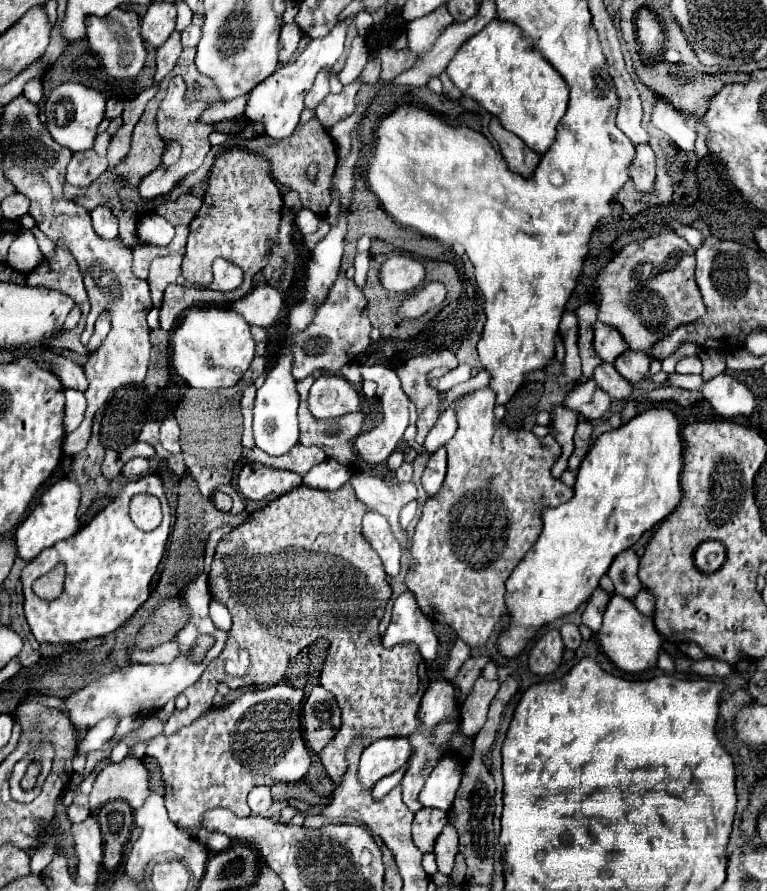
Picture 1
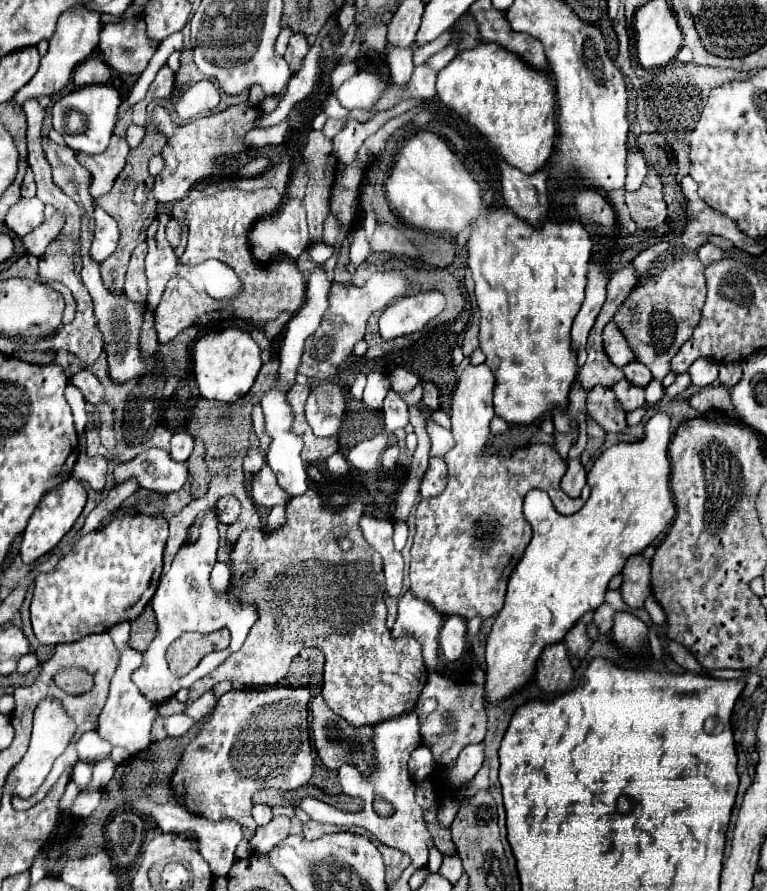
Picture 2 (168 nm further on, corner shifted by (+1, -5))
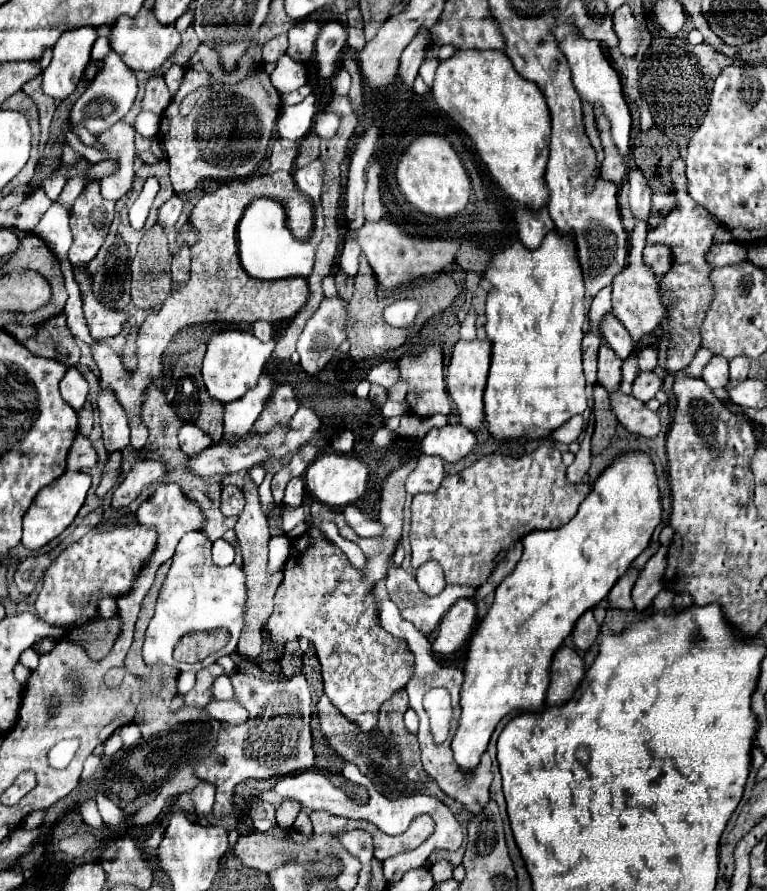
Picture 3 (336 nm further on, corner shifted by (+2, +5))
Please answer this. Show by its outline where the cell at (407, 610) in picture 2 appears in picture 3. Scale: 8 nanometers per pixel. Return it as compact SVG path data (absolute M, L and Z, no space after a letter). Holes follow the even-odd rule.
M429 561L429 563L425 563L425 565L421 565L419 569L417 569L417 583L419 583L419 587L423 587L423 591L427 593L427 595L437 595L437 593L441 593L443 589L445 589L445 575L443 575L443 569L439 567L439 563L435 563L435 561Z

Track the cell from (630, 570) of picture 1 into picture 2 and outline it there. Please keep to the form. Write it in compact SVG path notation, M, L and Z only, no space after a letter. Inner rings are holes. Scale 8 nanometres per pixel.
M642 555L628 557L624 569L622 569L622 599L624 603L636 611L644 607L644 599L650 595L650 559L644 559Z

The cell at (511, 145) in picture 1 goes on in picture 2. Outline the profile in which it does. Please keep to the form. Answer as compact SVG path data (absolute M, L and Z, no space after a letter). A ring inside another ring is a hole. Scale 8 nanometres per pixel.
M500 159L500 183L506 205L528 223L540 225L540 221L550 211L550 197L546 185L548 173L540 169L532 175L524 175L520 169Z

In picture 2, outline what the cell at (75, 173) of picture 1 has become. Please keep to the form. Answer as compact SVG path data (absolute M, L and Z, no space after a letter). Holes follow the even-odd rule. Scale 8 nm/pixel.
M112 135L110 145L104 153L100 155L88 155L88 153L78 153L76 159L80 161L80 165L84 165L90 175L90 195L96 199L104 193L110 191L114 179L118 177L118 173L124 169L126 163L126 155L128 155L128 145L124 139Z

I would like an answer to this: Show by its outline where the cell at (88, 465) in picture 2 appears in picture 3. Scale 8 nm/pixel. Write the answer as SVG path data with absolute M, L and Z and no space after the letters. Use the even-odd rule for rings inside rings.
M111 453L111 455L107 455L107 459L101 463L101 467L103 467L103 477L101 477L101 483L99 483L99 487L97 487L97 497L99 499L105 499L105 495L115 487L115 483L117 483L117 477L119 477L119 473L121 473L121 453Z

